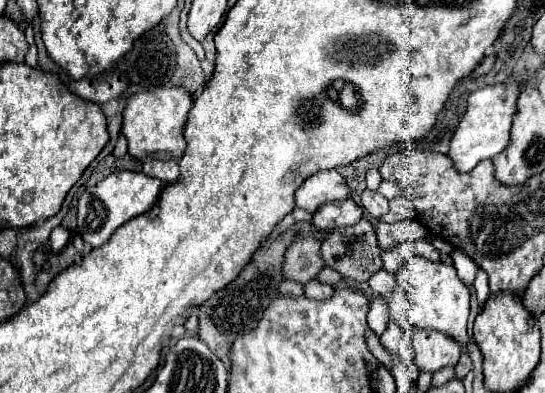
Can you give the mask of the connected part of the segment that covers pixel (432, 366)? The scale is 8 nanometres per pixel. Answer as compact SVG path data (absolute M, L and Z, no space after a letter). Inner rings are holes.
M416 331L412 341L416 349L416 365L426 373L454 367L462 355L462 347L458 347L454 339L446 339L440 331Z

